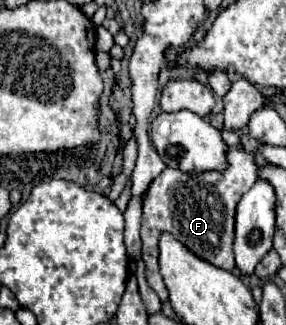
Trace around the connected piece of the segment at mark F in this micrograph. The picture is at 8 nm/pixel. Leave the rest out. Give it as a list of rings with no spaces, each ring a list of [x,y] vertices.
[[[232,147],[228,151],[228,169],[226,171],[212,171],[212,173],[200,173],[200,175],[186,175],[180,169],[164,169],[148,187],[146,199],[144,199],[144,217],[142,217],[142,261],[146,263],[146,277],[148,285],[158,293],[160,301],[168,301],[168,291],[162,283],[160,271],[158,271],[158,239],[160,235],[172,233],[180,243],[184,243],[194,255],[200,259],[232,271],[234,269],[234,253],[232,253],[232,241],[234,241],[234,213],[240,197],[254,185],[258,179],[258,165],[256,165],[256,155],[248,153],[240,147]]]

